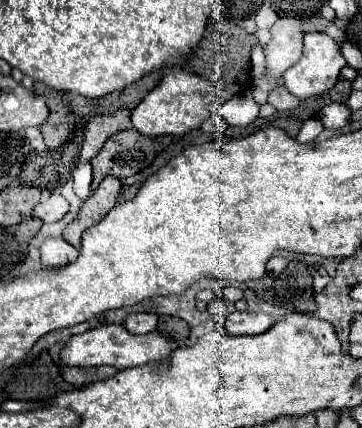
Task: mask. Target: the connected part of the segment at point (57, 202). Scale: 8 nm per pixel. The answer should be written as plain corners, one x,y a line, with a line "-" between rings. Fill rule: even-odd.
53,191
49,197
45,197
41,203
35,205
33,217
41,219
43,223
55,223
55,221
59,221
67,213
67,209
69,209
67,199

